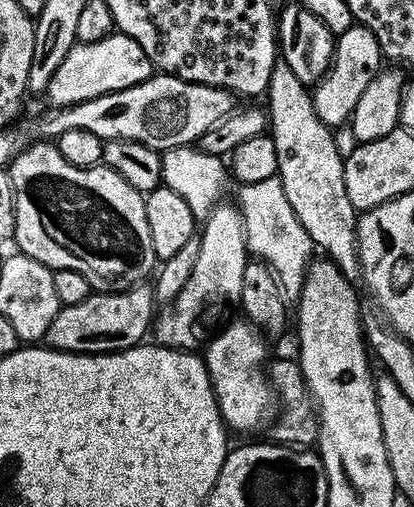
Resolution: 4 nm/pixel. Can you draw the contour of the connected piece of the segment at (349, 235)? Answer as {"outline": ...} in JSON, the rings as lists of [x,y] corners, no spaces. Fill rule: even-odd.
{"outline":[[[279,58],[278,61],[275,62],[272,70],[272,78],[269,79],[269,86],[266,91],[266,99],[268,98],[268,106],[266,105],[268,111],[268,124],[270,127],[270,135],[274,142],[274,146],[276,148],[276,156],[277,156],[277,170],[278,177],[281,180],[281,184],[283,186],[284,194],[286,196],[286,200],[288,200],[288,204],[290,204],[294,214],[296,214],[297,220],[300,222],[301,226],[303,226],[304,230],[308,232],[308,236],[310,236],[313,245],[320,249],[322,248],[325,252],[323,252],[335,265],[339,268],[341,274],[345,276],[345,278],[349,282],[357,281],[361,277],[361,268],[359,266],[359,258],[358,258],[358,249],[357,249],[357,217],[358,211],[354,207],[354,205],[350,202],[350,199],[347,195],[347,191],[344,186],[344,156],[343,153],[339,152],[336,142],[331,134],[333,132],[329,125],[323,123],[323,121],[319,118],[319,116],[315,112],[314,99],[313,95],[309,92],[307,85],[304,85],[300,79],[296,78],[294,72],[292,72],[290,66],[288,66],[287,62],[282,58]]]}

